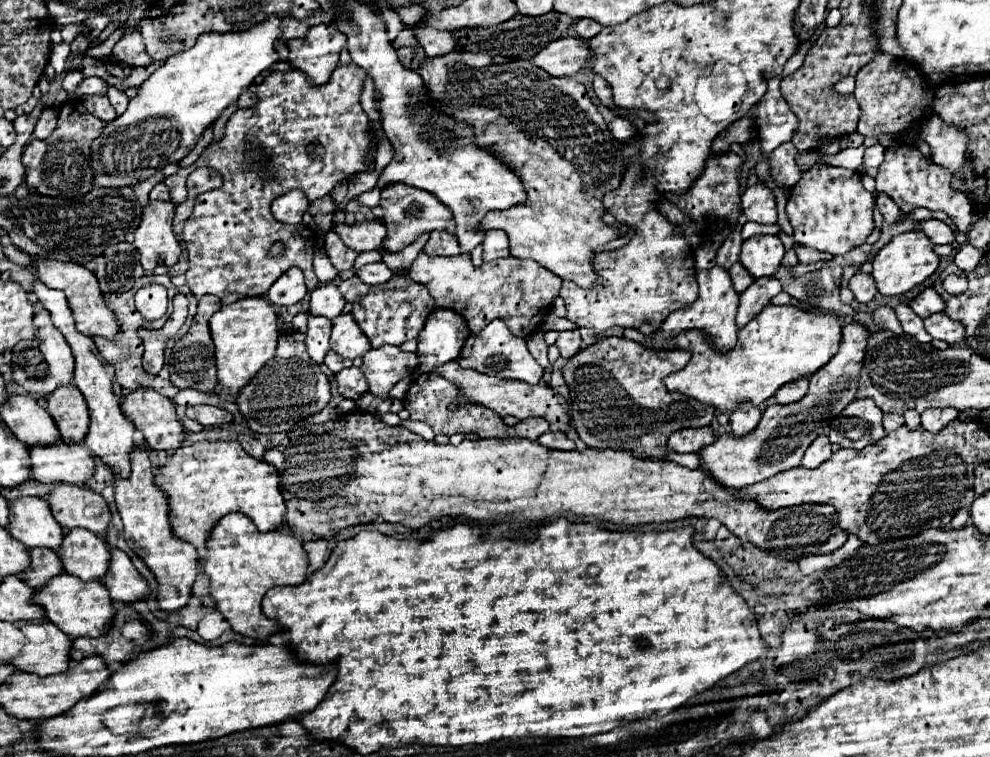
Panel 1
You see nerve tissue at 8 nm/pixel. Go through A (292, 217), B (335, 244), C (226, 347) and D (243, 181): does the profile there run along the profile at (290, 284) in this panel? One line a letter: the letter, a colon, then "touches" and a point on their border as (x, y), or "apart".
A: apart
B: apart
C: touches (270, 301)
D: touches (285, 273)

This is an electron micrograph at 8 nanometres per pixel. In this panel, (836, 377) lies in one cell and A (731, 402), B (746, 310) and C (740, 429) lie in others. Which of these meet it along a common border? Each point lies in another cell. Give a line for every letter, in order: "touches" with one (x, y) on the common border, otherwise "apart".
A: touches (832, 355)
B: apart
C: touches (751, 430)

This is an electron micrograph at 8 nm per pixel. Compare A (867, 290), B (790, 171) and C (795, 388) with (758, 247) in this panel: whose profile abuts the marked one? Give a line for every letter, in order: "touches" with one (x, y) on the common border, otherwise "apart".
A: apart
B: apart
C: apart

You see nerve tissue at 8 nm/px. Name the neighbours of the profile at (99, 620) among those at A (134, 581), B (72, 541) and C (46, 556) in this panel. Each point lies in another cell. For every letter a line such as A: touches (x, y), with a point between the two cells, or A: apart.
A: touches (107, 590)
B: touches (81, 578)
C: touches (48, 581)

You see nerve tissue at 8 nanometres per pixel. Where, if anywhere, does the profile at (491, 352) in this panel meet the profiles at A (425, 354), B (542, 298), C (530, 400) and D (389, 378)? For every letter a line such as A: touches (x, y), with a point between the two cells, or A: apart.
A: touches (462, 346)
B: touches (506, 326)
C: touches (496, 376)
D: apart

